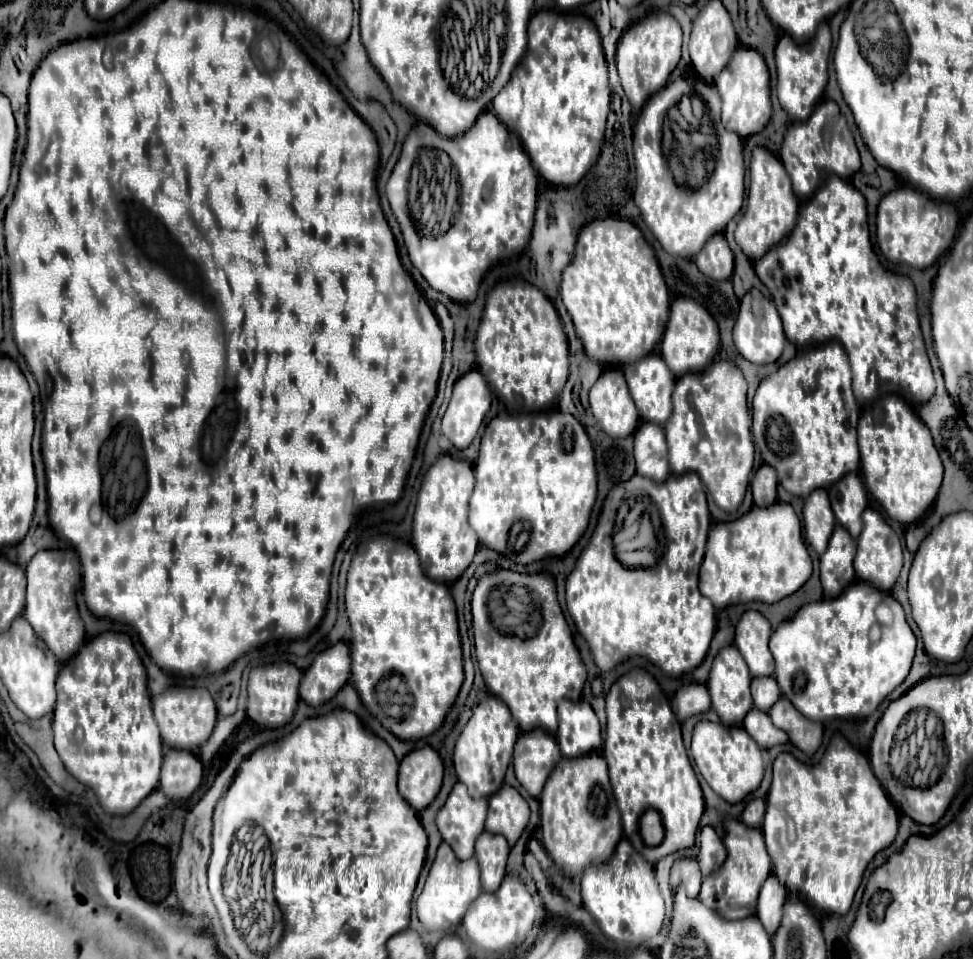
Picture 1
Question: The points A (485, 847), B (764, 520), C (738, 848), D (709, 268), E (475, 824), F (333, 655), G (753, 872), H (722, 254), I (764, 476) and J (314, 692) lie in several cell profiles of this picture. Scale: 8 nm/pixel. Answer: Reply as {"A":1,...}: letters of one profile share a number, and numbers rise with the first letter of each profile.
{"A":1,"B":2,"C":3,"D":4,"E":5,"F":6,"G":3,"H":4,"I":7,"J":6}

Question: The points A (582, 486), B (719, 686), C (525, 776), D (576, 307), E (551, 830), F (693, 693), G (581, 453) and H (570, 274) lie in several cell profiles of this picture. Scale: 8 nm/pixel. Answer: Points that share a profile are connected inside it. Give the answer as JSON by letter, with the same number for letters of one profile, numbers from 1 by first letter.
{"A":1,"B":2,"C":3,"D":4,"E":5,"F":6,"G":1,"H":4}

